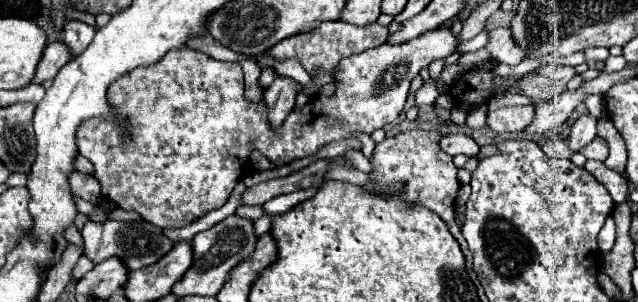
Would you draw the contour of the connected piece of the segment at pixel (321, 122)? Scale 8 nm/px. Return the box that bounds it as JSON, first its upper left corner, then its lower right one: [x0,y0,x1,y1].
[76,27,460,227]

